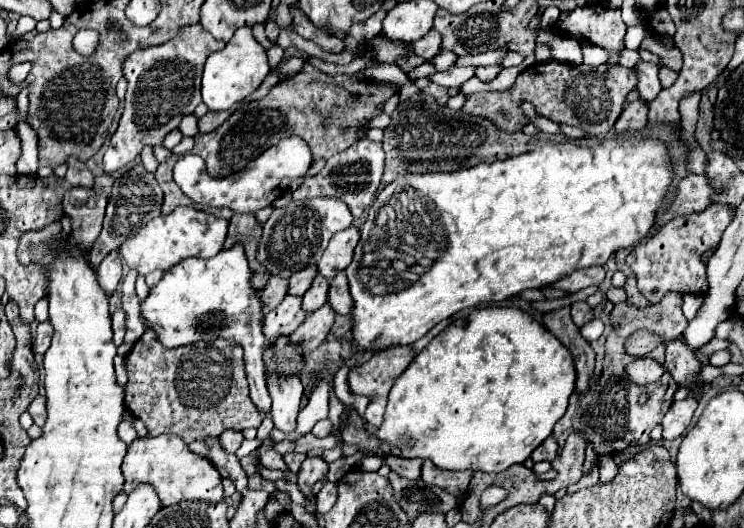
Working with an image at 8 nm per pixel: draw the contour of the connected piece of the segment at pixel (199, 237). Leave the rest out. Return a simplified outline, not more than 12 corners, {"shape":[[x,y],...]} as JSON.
{"shape":[[177,207],[119,247],[129,269],[169,271],[223,249],[225,219]]}

